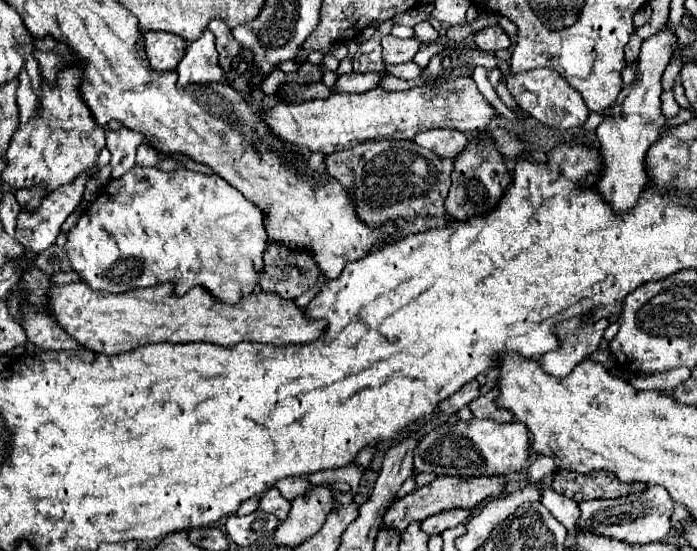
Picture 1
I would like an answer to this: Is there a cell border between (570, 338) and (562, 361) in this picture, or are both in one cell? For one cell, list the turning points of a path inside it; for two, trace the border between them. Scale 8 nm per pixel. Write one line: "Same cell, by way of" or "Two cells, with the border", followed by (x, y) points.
Same cell, by way of (567, 350)

